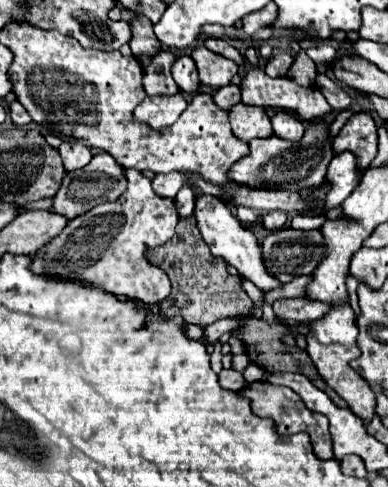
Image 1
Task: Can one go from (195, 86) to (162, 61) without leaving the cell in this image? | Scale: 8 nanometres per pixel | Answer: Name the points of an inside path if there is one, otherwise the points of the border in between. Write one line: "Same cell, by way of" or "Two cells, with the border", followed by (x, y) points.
Two cells, with the border (176, 58), (175, 63), (172, 67), (172, 75), (180, 91)

